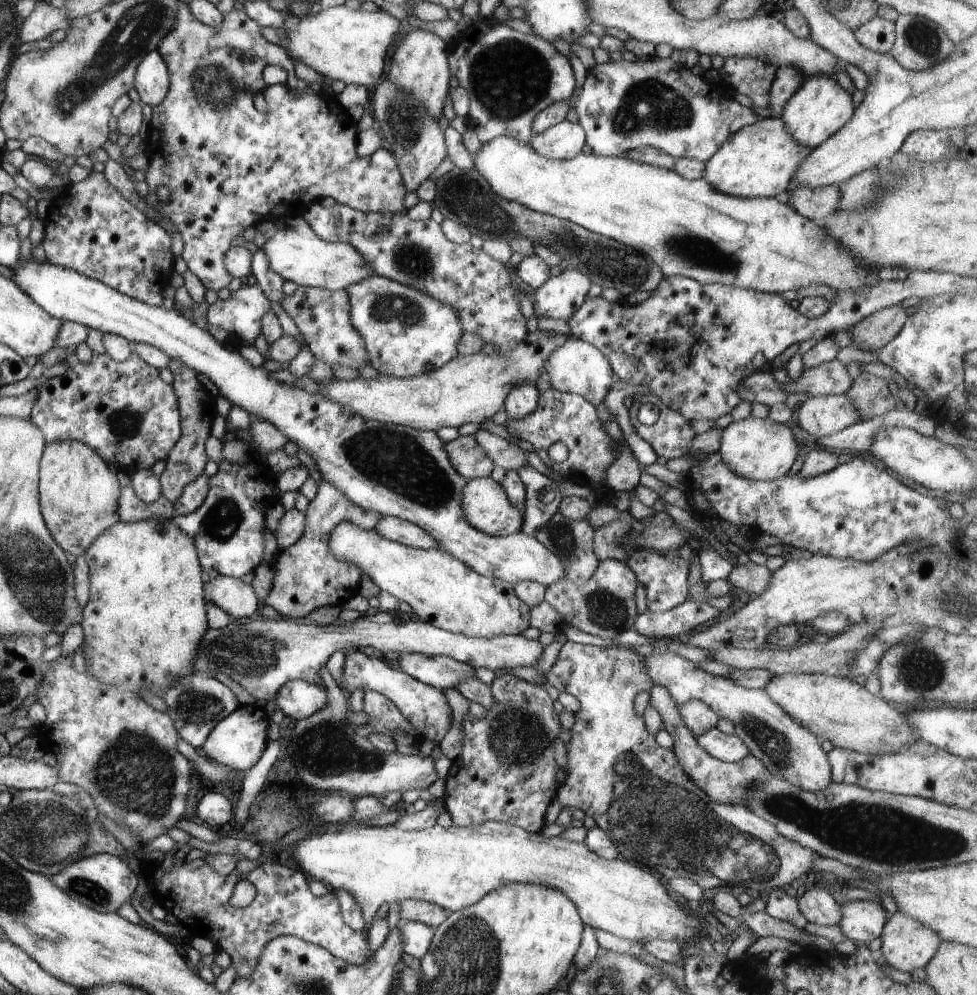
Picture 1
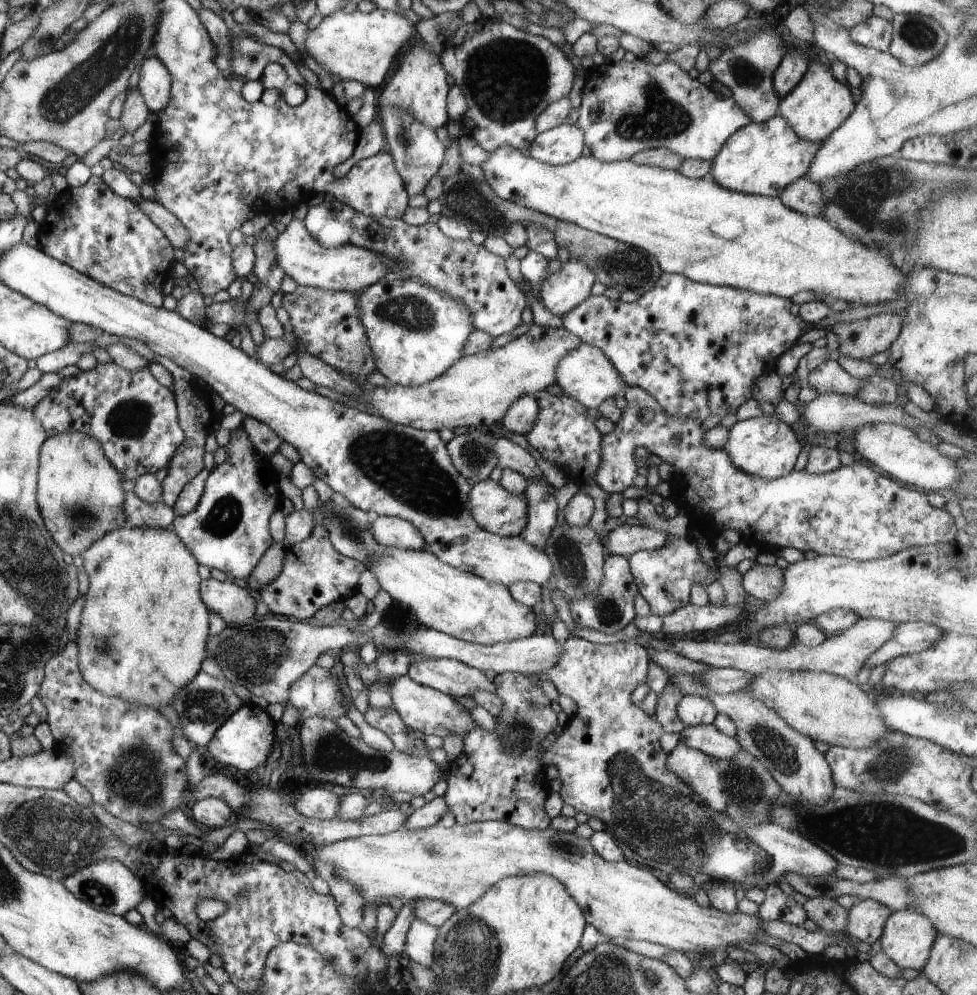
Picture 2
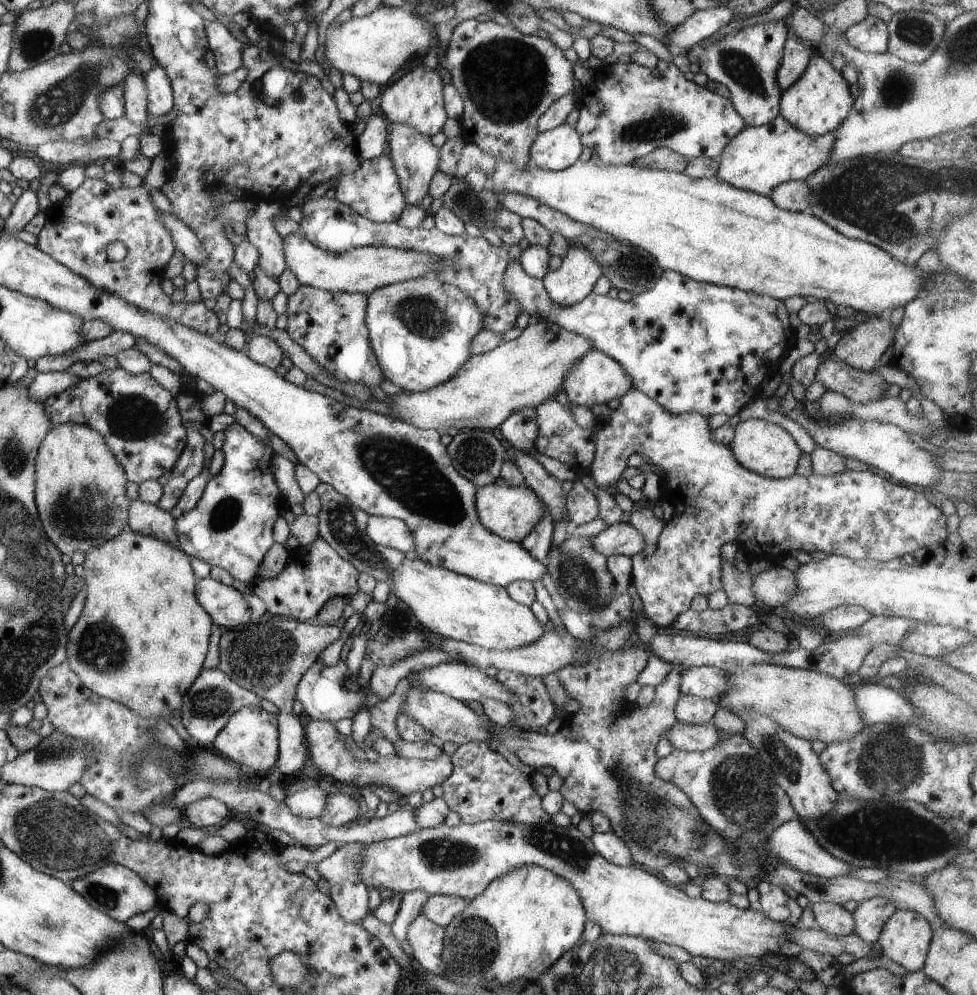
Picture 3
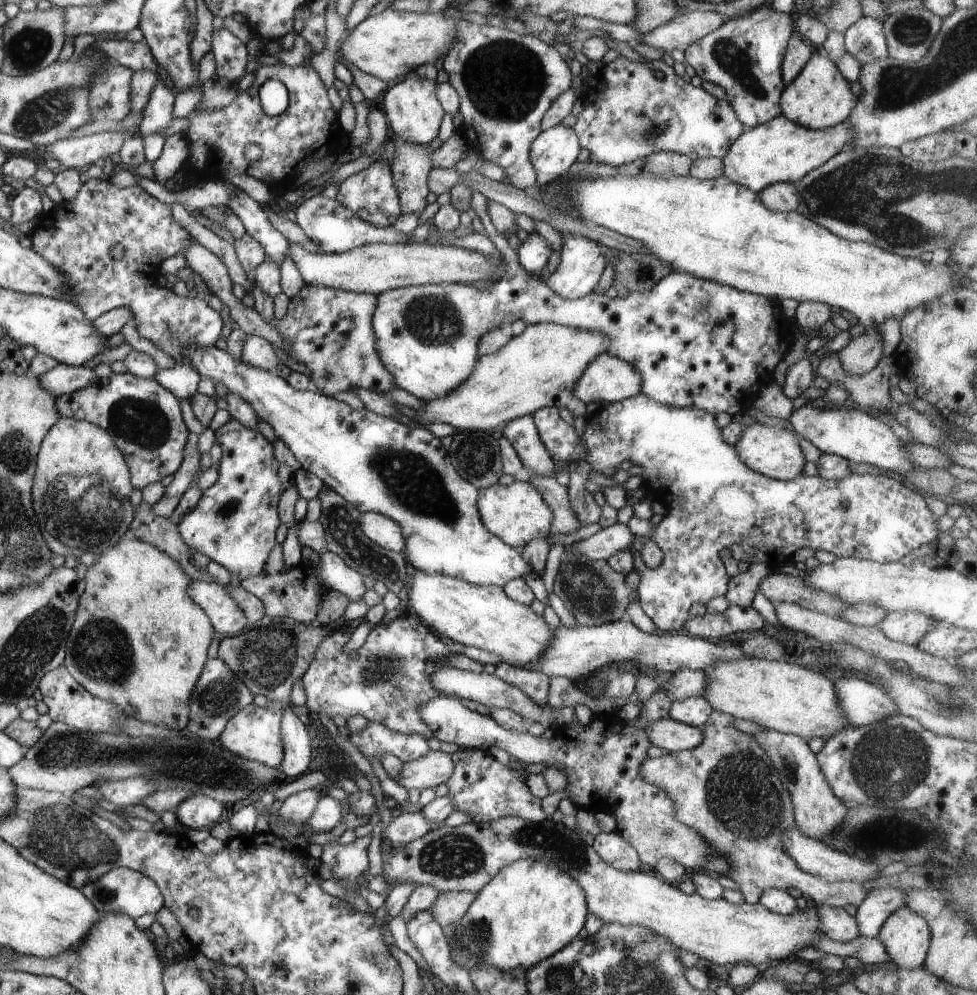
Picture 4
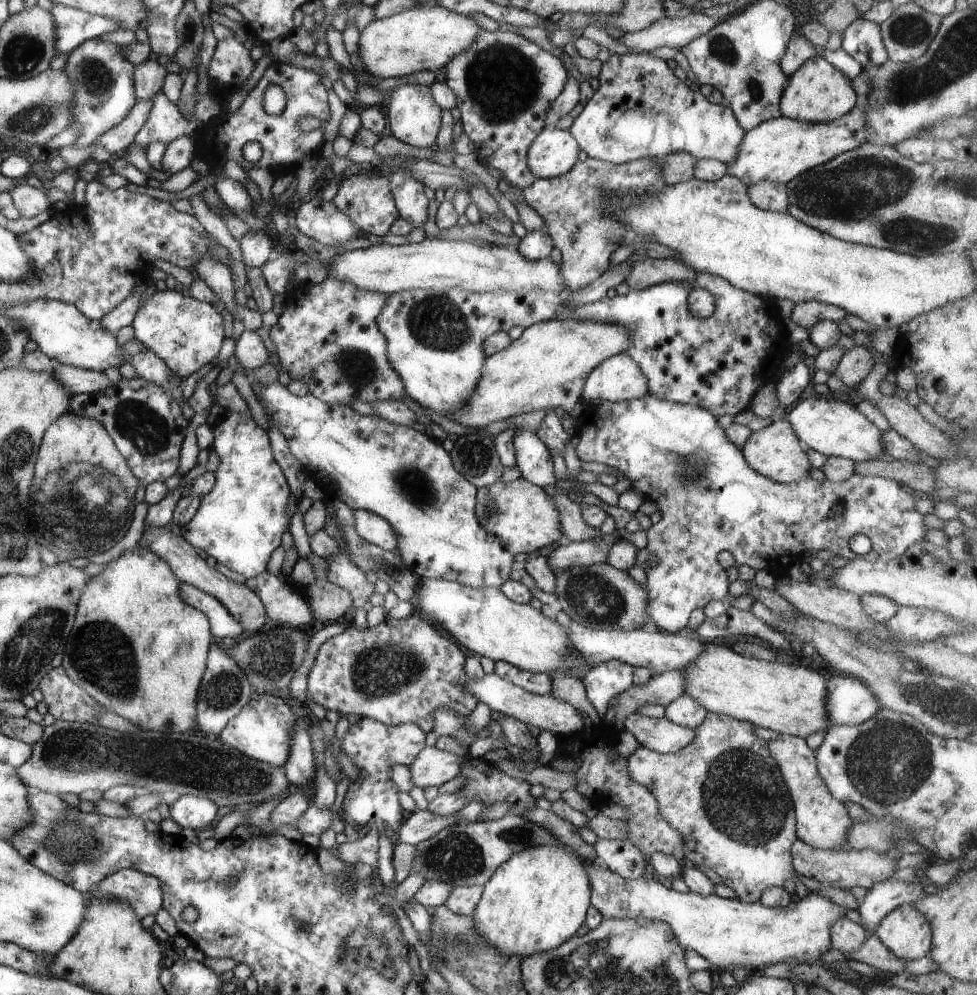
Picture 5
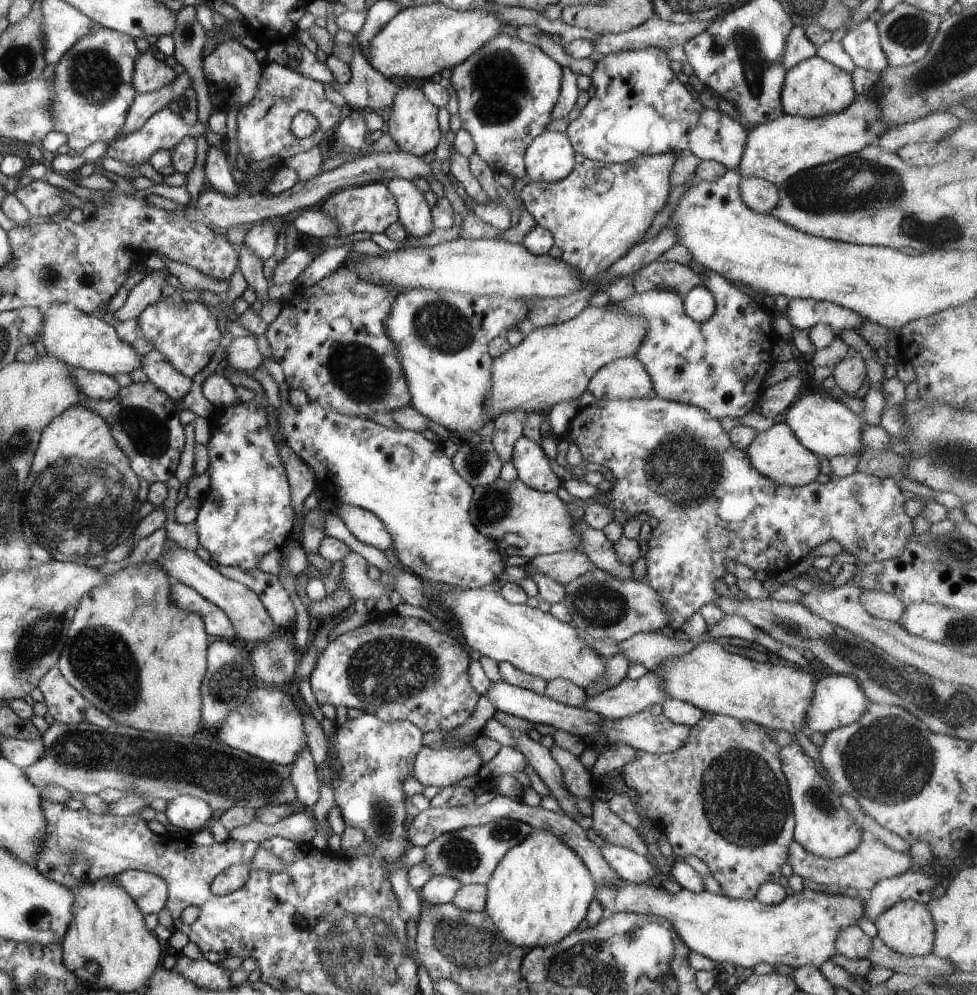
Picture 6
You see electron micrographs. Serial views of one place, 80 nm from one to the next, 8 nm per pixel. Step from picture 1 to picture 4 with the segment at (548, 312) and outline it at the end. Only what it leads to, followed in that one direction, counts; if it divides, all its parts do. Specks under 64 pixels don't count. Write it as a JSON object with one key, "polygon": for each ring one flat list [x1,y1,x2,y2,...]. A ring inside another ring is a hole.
{"polygon":[[562,233,563,244,560,248,561,262,556,270,546,276,545,283,556,294,565,299,579,299,592,293,607,265,607,254,603,245,580,233]]}

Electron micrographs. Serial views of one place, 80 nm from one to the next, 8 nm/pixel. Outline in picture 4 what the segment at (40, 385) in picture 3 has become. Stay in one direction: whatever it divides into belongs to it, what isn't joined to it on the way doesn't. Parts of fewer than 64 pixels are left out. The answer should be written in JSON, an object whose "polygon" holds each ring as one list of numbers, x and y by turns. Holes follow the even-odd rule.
{"polygon":[[60,363,46,374,36,378,43,384,43,387,50,389,56,396,60,397,64,393,84,390,99,379,91,368,75,367]]}

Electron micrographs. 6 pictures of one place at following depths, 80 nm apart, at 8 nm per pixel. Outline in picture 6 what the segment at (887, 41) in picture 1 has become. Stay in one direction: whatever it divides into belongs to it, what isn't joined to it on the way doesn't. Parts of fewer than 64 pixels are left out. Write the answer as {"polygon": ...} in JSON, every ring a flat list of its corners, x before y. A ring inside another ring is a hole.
{"polygon":[[868,19,848,29,841,43,858,68,882,73,889,66,876,21]]}

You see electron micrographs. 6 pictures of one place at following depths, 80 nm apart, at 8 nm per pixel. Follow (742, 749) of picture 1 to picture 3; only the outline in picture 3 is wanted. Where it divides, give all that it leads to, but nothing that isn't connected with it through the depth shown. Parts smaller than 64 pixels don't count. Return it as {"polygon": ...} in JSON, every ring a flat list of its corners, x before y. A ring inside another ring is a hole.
{"polygon":[[676,721,676,724,669,728,665,732,665,736,670,744,672,744,674,749,683,750,683,751,700,751,702,752,714,752,713,746,718,744,722,734,718,732,718,729,714,724,708,725,689,725,680,721]]}

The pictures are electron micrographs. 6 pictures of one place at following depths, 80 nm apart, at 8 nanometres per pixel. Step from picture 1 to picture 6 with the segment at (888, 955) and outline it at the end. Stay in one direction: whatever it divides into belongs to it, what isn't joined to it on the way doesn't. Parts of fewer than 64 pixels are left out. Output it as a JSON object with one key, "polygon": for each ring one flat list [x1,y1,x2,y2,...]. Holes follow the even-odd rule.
{"polygon":[[910,899,894,903,894,906,888,907,874,919,874,924,880,940,896,952,912,956,933,952,936,927,927,903]]}

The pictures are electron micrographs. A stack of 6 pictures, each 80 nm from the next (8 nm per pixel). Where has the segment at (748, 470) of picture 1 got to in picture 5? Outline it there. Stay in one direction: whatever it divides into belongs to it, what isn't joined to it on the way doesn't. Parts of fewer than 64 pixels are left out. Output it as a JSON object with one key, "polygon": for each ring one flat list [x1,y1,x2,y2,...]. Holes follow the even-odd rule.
{"polygon":[[784,419,774,421,770,426,753,432,750,438,747,438,746,444,741,448,741,451,752,470,766,478,775,480,777,483,788,484,800,482,810,477,810,468,813,466,805,449,793,431,792,425]]}

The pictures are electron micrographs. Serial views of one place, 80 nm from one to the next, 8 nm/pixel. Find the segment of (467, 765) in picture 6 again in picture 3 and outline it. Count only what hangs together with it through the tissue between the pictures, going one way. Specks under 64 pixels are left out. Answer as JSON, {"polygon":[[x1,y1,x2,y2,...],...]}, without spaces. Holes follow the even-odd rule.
{"polygon":[[313,720,305,729,306,740,309,744,309,756,322,771,330,787,341,783,352,787,375,784,398,792,405,799,411,792,420,790,423,793,427,788,434,788,437,784,442,784,453,773,451,756,446,753,442,753,435,759,405,759,395,755,380,756,374,763,367,759,364,762,358,762,338,740,335,725,330,721]]}

